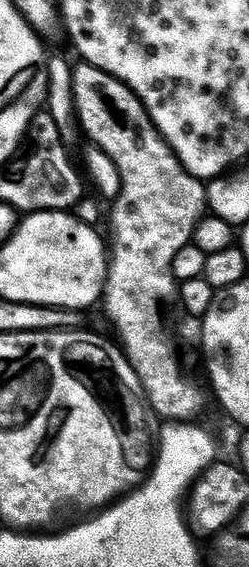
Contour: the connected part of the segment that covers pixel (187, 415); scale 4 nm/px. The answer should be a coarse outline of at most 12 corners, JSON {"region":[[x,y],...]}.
{"region":[[73,65],[77,123],[120,170],[108,212],[113,335],[166,422],[194,422],[166,307],[207,215],[124,82]]}

